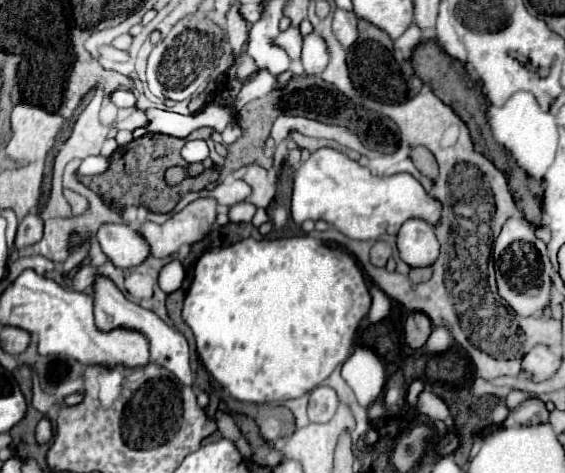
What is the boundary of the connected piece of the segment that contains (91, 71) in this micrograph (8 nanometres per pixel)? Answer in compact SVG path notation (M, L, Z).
M73 40L73 50L75 50L75 64L71 68L69 74L69 82L67 82L67 108L75 110L77 104L81 102L81 98L93 90L95 86L103 88L103 92L109 96L113 90L125 86L125 88L135 88L135 80L113 72L113 70L105 70L99 60L95 60L83 46L85 40Z

